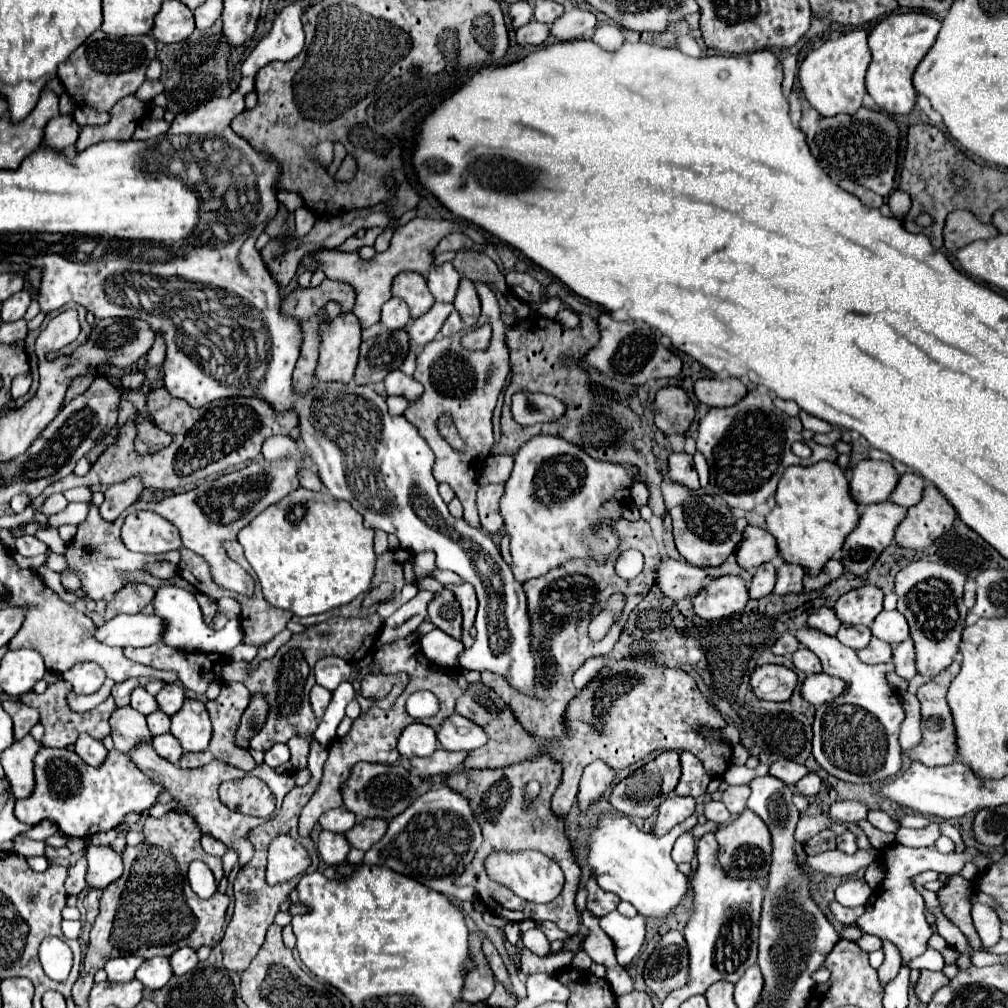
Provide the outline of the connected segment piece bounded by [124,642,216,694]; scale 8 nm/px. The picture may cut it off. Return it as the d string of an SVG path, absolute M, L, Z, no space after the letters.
M158 642L148 648L124 648L124 656L158 670L174 670L180 676L180 682L186 690L196 694L204 694L208 686L214 682L214 662L210 654L204 652L184 652L172 648L164 642Z

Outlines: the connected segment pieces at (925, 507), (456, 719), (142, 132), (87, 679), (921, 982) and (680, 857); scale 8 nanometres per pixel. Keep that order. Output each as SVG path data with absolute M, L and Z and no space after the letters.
M928 484L924 488L922 500L908 508L906 518L896 528L894 542L908 550L924 550L952 528L954 518L954 506L936 486Z
M452 714L442 722L442 728L438 730L438 740L444 750L472 752L484 746L488 742L488 736L472 720L462 718L460 714Z
M144 120L136 128L132 140L150 140L150 138L164 134L168 128L170 128L170 124L166 120Z
M78 662L78 666L66 670L62 678L72 684L76 694L94 694L104 684L106 674L94 662Z
M922 970L920 978L914 986L914 992L918 996L920 1002L930 1002L932 996L936 994L936 990L940 990L942 986L946 986L950 980L944 976L944 972L930 972L930 970Z
M686 830L684 834L678 836L678 840L672 848L672 860L676 864L690 862L694 858L694 854L696 854L696 840L694 840L694 836L690 836L690 830Z

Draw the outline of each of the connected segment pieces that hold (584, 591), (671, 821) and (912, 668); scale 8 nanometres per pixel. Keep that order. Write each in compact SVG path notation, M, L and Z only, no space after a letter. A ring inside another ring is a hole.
M646 520L638 522L612 522L612 530L616 530L616 536L620 538L618 550L626 548L638 548L644 558L644 572L634 580L622 580L614 572L614 558L608 558L608 562L592 562L592 558L572 558L572 562L564 562L564 566L558 566L556 570L550 570L548 574L540 578L532 578L524 582L524 592L528 596L528 612L532 620L532 652L536 656L536 698L526 698L518 694L514 688L508 686L504 678L500 678L494 672L482 672L482 682L490 686L506 706L514 712L514 718L528 730L528 734L544 738L544 740L556 740L568 734L568 728L564 726L568 702L576 696L576 688L572 684L572 674L594 656L606 656L614 648L614 644L620 638L620 632L628 620L628 614L646 598L652 584L656 582L656 568L660 564L658 544L652 536L650 524ZM614 592L624 592L628 602L620 616L620 620L612 626L612 630L600 640L592 642L588 638L588 624L592 620L592 614L598 614L608 596Z
M674 792L660 804L658 808L658 818L652 824L650 832L654 836L664 836L668 834L674 826L682 824L688 816L694 814L694 798L688 796L676 796Z
M906 640L902 644L898 644L894 648L894 656L892 656L892 662L894 662L894 672L904 678L904 680L910 680L916 676L916 662L914 662L916 654L914 654L914 644L912 640Z

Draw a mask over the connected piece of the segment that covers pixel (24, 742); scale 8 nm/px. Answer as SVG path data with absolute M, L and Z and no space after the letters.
M28 734L2 752L2 766L4 766L6 778L12 786L14 796L18 794L16 798L26 798L34 788L32 760L34 760L38 748L40 748L40 744Z

